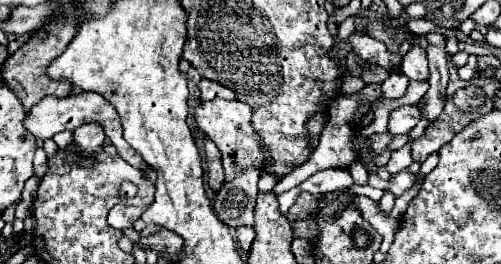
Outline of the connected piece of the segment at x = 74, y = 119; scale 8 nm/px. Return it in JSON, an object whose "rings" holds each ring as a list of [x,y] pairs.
{"rings":[[[81,92],[81,94],[75,94],[75,96],[67,96],[67,98],[53,98],[53,96],[47,96],[43,98],[37,106],[33,106],[29,110],[29,116],[25,118],[25,128],[35,136],[35,138],[53,138],[57,132],[63,132],[63,130],[73,130],[73,128],[79,128],[81,124],[89,124],[89,122],[97,122],[103,126],[107,138],[111,140],[111,144],[117,148],[119,156],[123,160],[127,160],[131,166],[139,168],[139,170],[145,170],[145,162],[141,160],[141,154],[137,154],[137,150],[133,150],[127,140],[123,138],[123,128],[121,128],[121,118],[117,114],[117,110],[97,92]]]}

